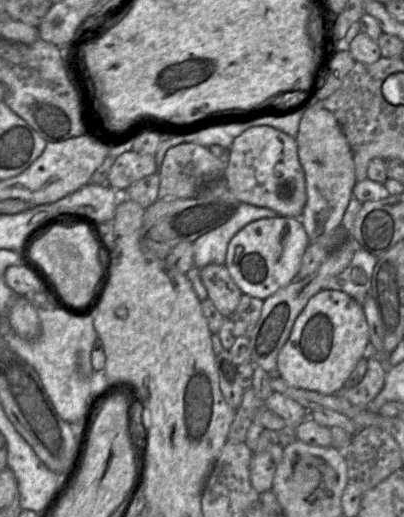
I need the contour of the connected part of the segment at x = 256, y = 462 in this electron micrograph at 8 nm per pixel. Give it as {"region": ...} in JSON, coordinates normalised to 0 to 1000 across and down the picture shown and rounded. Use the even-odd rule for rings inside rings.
{"region":[[[688,857],[656,872],[626,876],[619,892],[619,930],[641,956],[673,948],[686,901],[700,886],[700,865]]]}

